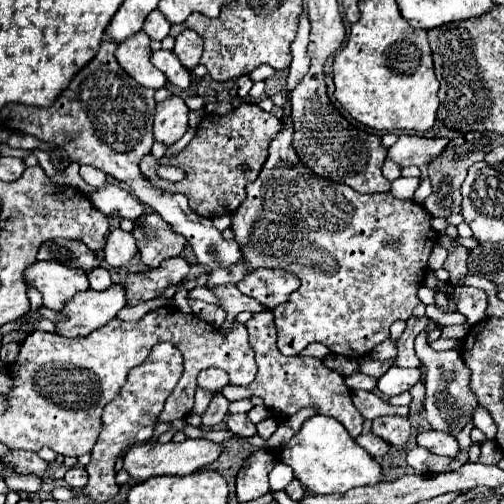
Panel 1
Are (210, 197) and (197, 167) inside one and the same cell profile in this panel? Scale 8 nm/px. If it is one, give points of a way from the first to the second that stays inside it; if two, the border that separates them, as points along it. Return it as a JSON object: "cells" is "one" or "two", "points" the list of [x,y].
{"cells":"one","points":[[203,189]]}

